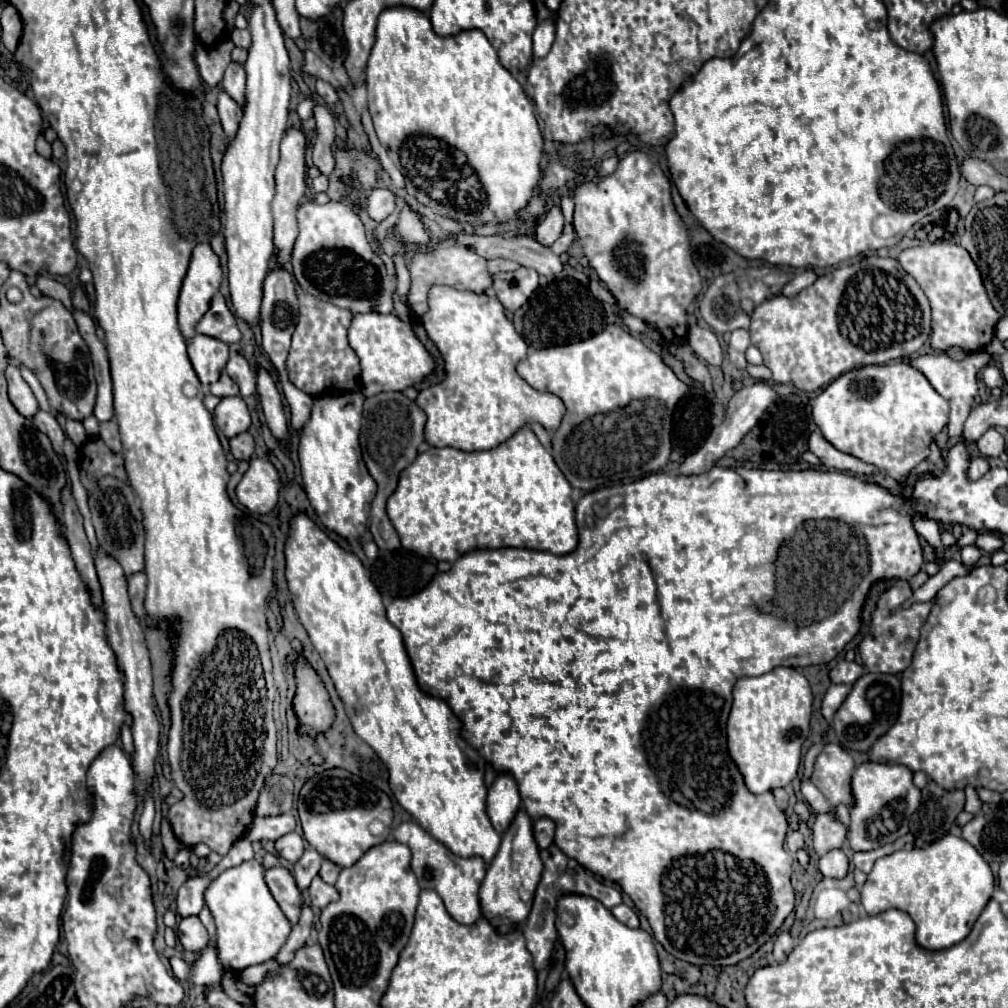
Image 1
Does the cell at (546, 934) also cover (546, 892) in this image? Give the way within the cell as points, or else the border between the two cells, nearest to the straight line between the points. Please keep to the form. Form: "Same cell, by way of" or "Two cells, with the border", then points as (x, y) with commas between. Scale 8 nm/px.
Same cell, by way of (549, 913)

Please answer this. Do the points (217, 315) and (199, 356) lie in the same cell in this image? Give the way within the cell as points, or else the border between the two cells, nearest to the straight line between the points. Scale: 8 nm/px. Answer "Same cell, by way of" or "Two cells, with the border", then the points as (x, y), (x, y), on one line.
Two cells, with the border (197, 333), (205, 334), (206, 336), (211, 336), (212, 338), (222, 340), (222, 342), (229, 344), (231, 347)

